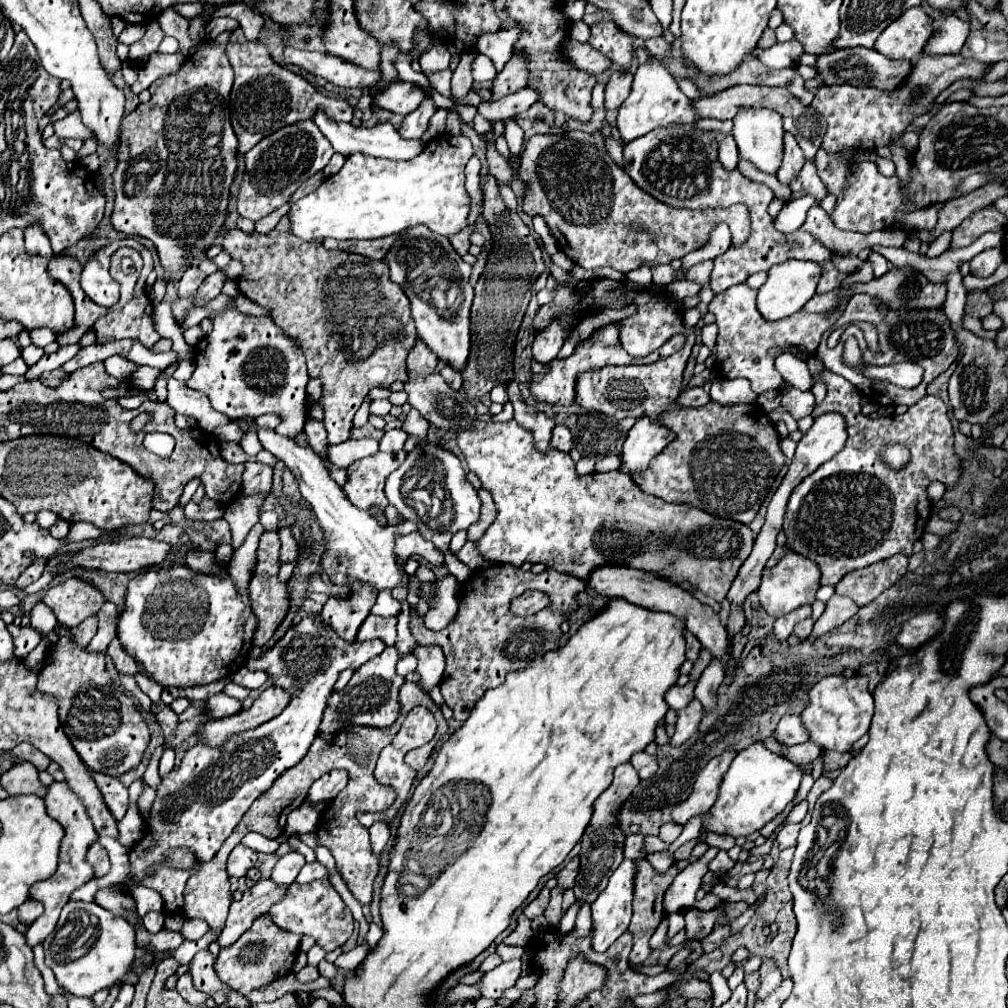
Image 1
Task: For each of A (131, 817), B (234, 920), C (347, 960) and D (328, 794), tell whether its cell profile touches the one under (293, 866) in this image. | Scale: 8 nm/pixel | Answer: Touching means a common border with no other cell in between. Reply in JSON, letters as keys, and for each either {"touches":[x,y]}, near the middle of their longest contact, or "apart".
{"A":"apart","B":{"touches":[278,883]},"C":"apart","D":"apart"}

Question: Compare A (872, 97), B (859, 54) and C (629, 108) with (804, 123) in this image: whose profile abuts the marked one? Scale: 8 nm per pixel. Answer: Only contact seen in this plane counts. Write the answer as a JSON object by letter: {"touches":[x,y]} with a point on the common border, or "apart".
{"A":{"touches":[824,119]},"B":"apart","C":{"touches":[695,110]}}

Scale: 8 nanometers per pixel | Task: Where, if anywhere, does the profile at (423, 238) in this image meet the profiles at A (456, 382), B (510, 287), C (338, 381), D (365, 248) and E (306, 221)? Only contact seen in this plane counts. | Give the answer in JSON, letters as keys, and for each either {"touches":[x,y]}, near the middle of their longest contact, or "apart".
{"A":{"touches":[452,367]},"B":{"touches":[469,330]},"C":{"touches":[404,295]},"D":{"touches":[389,247]},"E":{"touches":[426,227]}}

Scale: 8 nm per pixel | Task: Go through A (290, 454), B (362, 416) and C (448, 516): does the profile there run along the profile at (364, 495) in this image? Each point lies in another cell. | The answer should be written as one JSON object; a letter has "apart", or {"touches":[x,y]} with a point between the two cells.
{"A":{"touches":[352,502]},"B":"apart","C":{"touches":[389,475]}}

